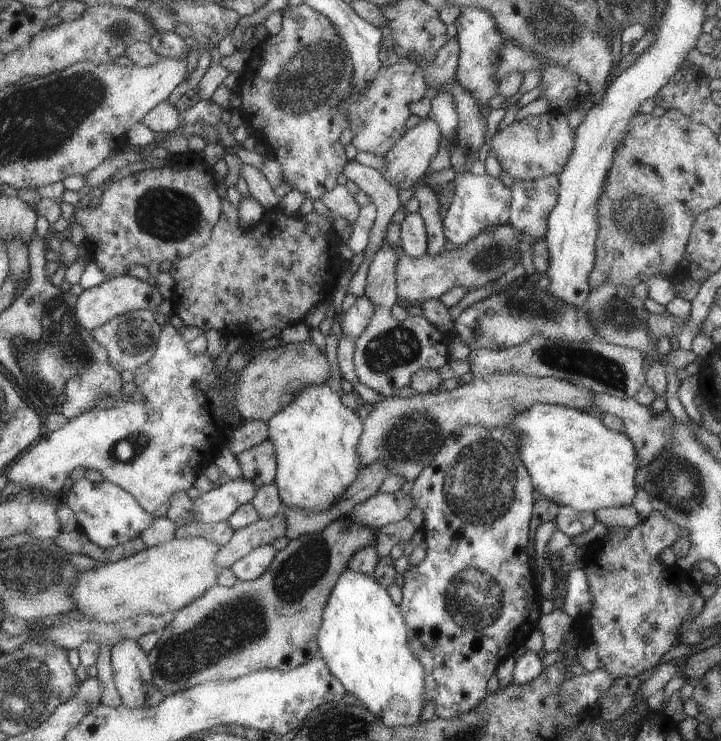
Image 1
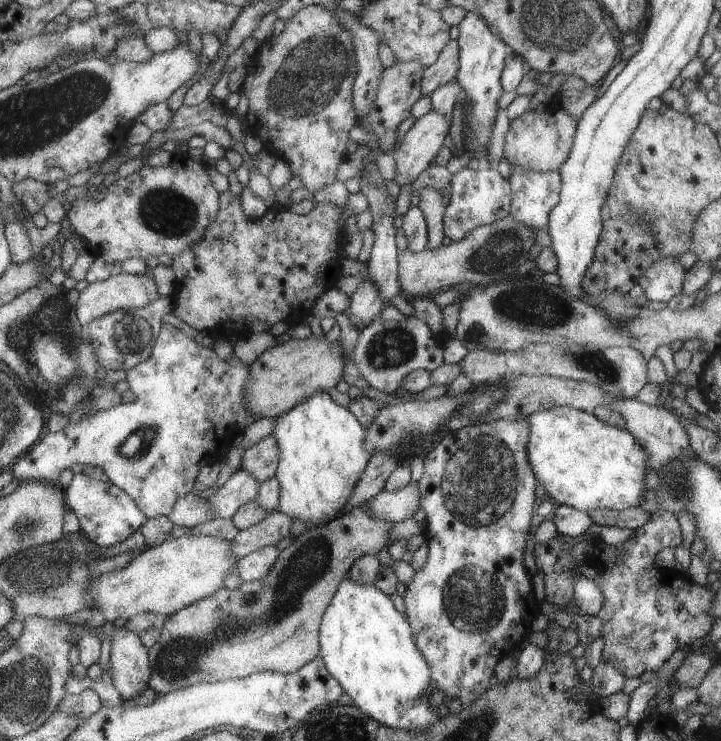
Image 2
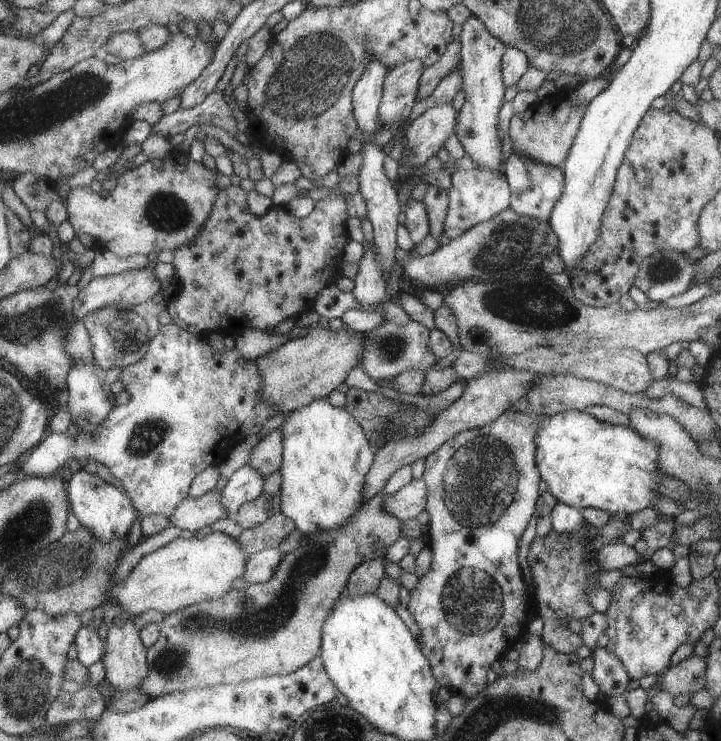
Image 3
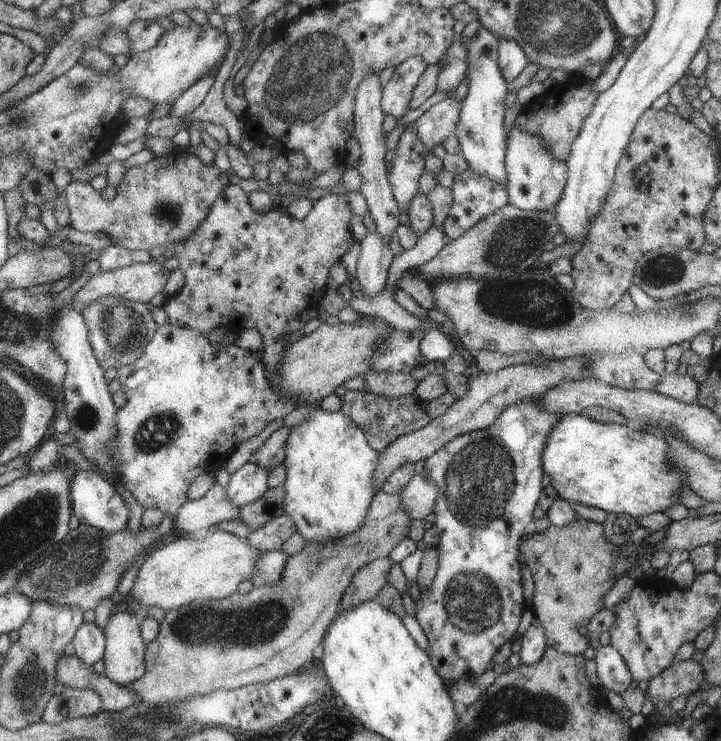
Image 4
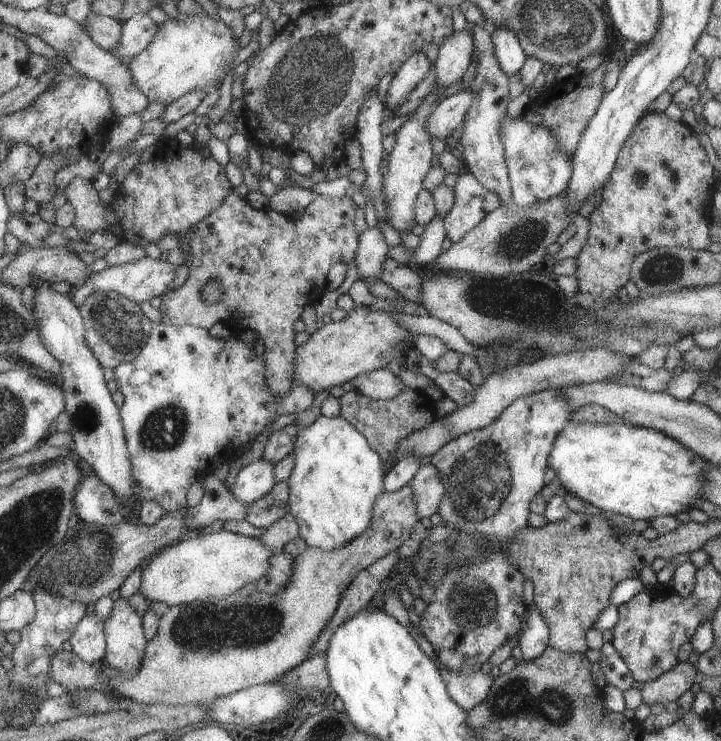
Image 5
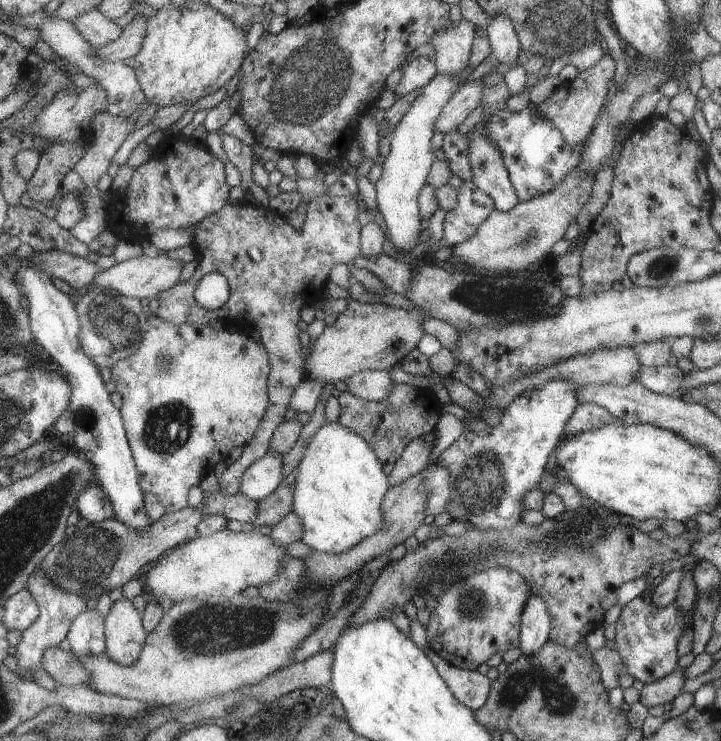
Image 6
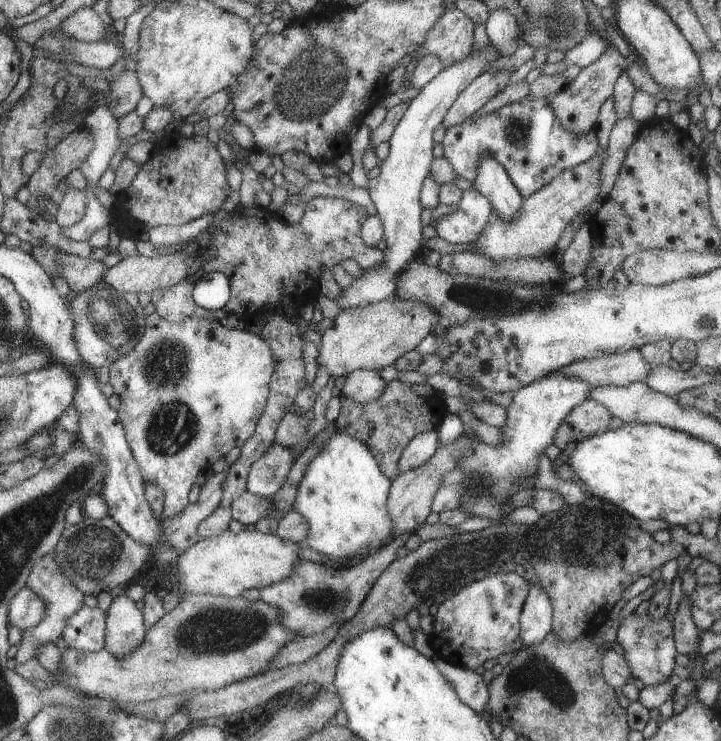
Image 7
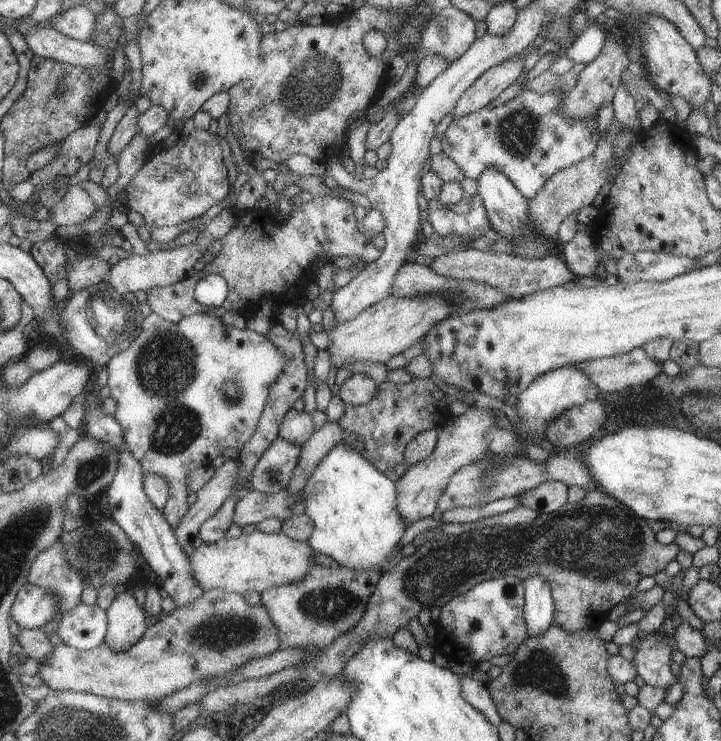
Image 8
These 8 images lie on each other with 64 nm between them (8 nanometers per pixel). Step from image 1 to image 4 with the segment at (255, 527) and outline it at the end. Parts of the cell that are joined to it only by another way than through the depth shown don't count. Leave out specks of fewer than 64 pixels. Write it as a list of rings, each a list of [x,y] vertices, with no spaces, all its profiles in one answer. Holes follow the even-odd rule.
[[[280,514],[265,525],[252,530],[246,537],[252,547],[265,551],[279,551],[281,544],[296,532],[293,521],[285,514]]]

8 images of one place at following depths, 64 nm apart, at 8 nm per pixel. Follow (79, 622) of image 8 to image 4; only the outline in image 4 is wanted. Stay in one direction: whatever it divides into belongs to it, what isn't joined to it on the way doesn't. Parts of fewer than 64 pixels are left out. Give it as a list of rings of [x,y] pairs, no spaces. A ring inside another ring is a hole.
[[[82,622],[71,639],[74,655],[85,664],[93,665],[102,659],[106,650],[106,637],[94,622]]]

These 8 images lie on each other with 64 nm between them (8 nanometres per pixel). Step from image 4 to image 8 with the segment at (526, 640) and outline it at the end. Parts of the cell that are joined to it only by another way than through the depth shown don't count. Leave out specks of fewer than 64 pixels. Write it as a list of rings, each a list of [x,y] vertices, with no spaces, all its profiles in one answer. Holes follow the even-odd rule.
[[[540,576],[523,580],[526,586],[526,606],[523,608],[526,638],[541,636],[553,621],[554,607],[549,584]]]

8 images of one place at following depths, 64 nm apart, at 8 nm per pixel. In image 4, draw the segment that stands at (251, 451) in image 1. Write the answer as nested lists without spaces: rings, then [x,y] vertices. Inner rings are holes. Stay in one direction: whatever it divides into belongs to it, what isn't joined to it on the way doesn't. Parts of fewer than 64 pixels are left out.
[[[281,426],[275,430],[253,453],[251,460],[261,468],[269,472],[281,463],[286,456],[286,440],[290,434],[290,428]]]

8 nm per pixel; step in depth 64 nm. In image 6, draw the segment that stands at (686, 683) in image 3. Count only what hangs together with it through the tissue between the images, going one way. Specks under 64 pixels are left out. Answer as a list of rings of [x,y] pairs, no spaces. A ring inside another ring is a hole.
[[[676,667],[663,679],[645,684],[641,688],[639,703],[647,709],[655,705],[671,703],[682,691],[682,686],[687,678],[683,676],[683,668]]]

